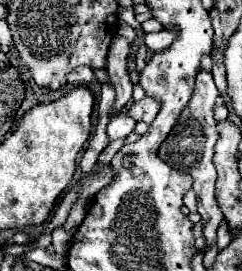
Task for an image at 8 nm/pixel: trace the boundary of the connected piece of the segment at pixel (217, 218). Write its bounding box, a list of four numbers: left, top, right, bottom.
[158,69,224,253]

